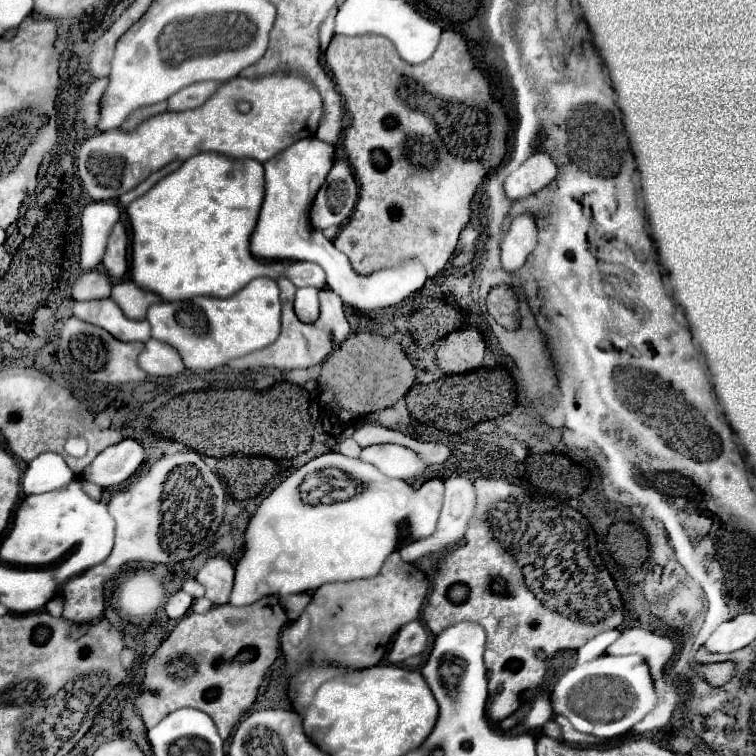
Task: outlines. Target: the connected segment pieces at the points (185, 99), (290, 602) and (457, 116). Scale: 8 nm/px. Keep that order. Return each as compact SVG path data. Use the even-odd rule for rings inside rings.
M196 82L194 86L186 86L168 100L168 110L182 112L182 110L192 110L196 106L202 106L218 90L220 84L222 82Z
M294 594L294 596L280 598L280 604L282 604L282 608L286 610L288 620L296 620L296 618L302 614L304 606L308 606L310 598L312 598L310 594Z
M444 30L434 56L430 60L418 64L418 66L410 66L408 62L402 62L402 58L398 58L398 52L394 50L394 44L388 38L334 34L334 38L330 40L330 46L326 48L326 64L332 70L332 74L336 78L336 84L340 88L340 94L344 96L344 102L348 104L346 110L352 116L352 124L346 128L346 134L344 134L344 150L348 154L348 162L354 168L356 178L360 182L360 194L358 194L356 210L354 210L350 222L334 238L334 246L338 250L342 250L350 258L352 266L362 274L368 274L368 272L374 272L374 270L380 270L380 268L394 268L394 266L400 266L400 262L414 258L414 260L424 264L428 276L436 276L444 268L444 264L450 260L450 256L454 254L456 244L458 244L458 236L470 220L470 200L472 200L476 188L480 186L480 182L484 180L488 170L496 168L502 162L504 154L506 154L506 134L510 130L510 124L508 124L508 118L504 114L504 108L492 98L488 80L474 66L464 38L454 30ZM428 146L436 150L436 162L432 164L436 168L424 168L424 164L422 164L422 158L428 158Z

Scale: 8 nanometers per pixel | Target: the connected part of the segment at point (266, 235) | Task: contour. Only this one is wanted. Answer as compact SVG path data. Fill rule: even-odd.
M316 136L294 142L294 146L290 146L282 154L276 154L264 164L266 168L264 202L262 202L262 210L258 216L258 224L250 236L250 252L256 258L266 258L266 260L290 260L292 258L292 248L290 248L292 232L306 236L310 230L310 226L292 230L292 216L296 214L302 216L308 212L308 206L312 204L316 192L326 180L332 164L334 164L334 146L318 140Z

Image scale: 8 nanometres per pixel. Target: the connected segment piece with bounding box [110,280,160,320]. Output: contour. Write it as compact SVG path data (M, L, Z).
M132 280L114 284L110 298L114 298L120 304L120 308L124 310L124 314L134 320L144 320L148 306L152 306L160 300L156 294L150 294L150 292L138 288Z

